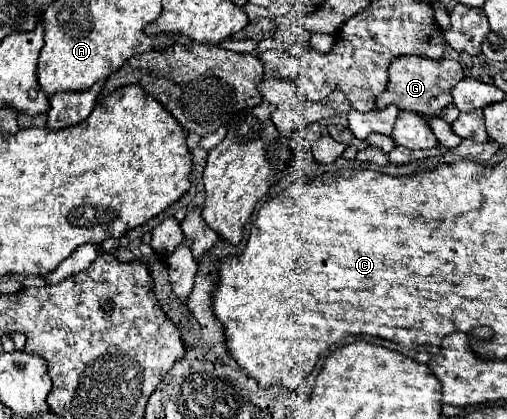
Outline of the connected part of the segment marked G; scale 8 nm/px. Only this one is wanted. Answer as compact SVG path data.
M398 56L390 64L390 82L388 88L376 98L376 108L386 108L390 104L396 104L402 110L412 110L424 116L438 114L444 106L452 102L452 86L456 86L458 80L464 78L464 68L458 60L452 58L420 58L420 56Z

